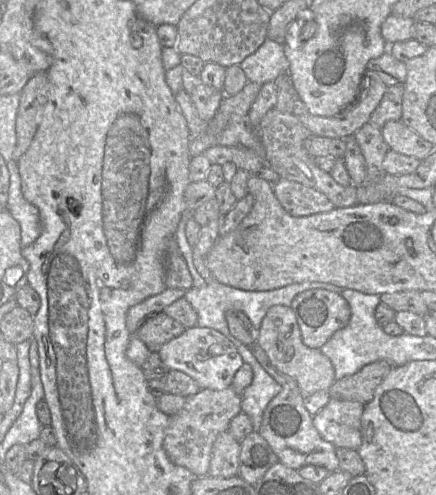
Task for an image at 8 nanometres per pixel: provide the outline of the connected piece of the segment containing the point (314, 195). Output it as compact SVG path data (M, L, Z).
M284 178L273 184L273 191L282 207L294 217L328 212L335 207L320 191Z

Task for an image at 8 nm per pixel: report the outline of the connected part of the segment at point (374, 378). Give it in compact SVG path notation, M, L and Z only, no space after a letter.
M383 360L370 363L355 374L336 380L329 390L330 397L366 405L392 369L393 367Z

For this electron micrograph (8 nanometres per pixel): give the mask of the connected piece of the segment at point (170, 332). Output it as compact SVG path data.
M164 311L146 319L136 332L151 352L159 352L164 344L179 337L186 328Z

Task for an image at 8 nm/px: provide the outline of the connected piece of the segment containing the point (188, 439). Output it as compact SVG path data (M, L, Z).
M233 387L224 390L201 389L199 393L186 398L184 406L173 416L165 430L164 450L176 465L187 468L196 477L208 474L212 446L217 436L228 430L233 417L241 411L241 396Z

